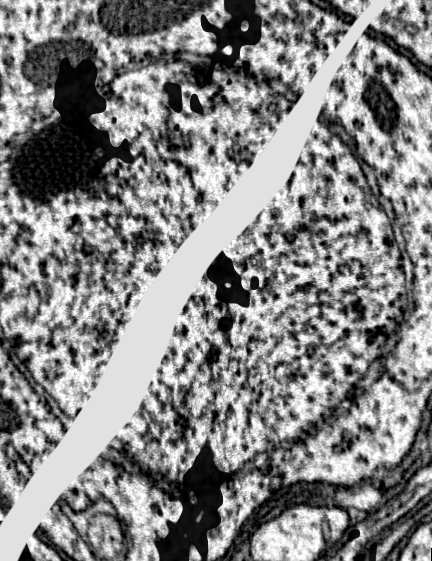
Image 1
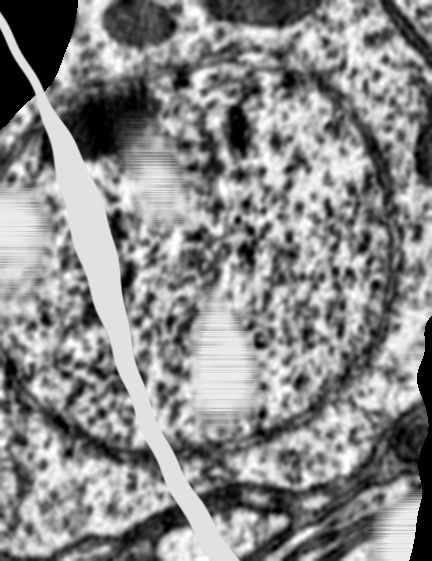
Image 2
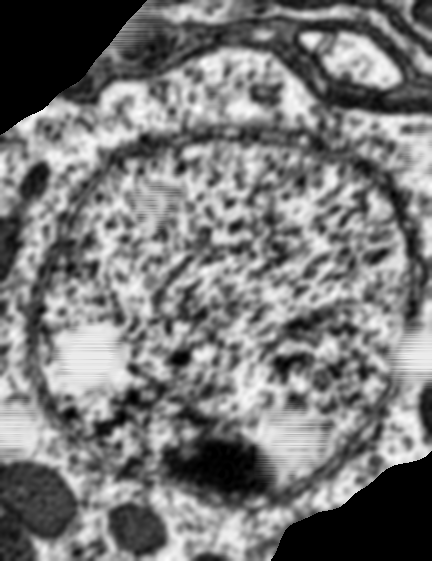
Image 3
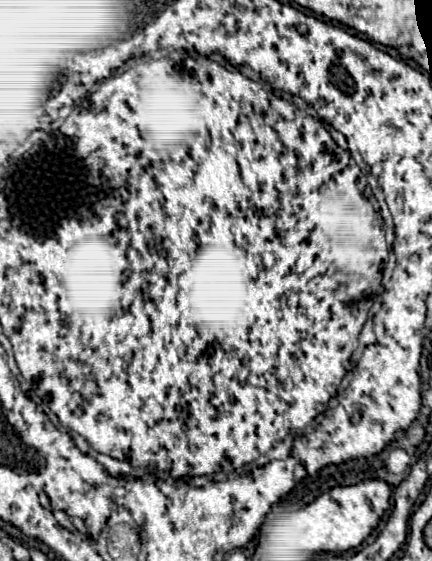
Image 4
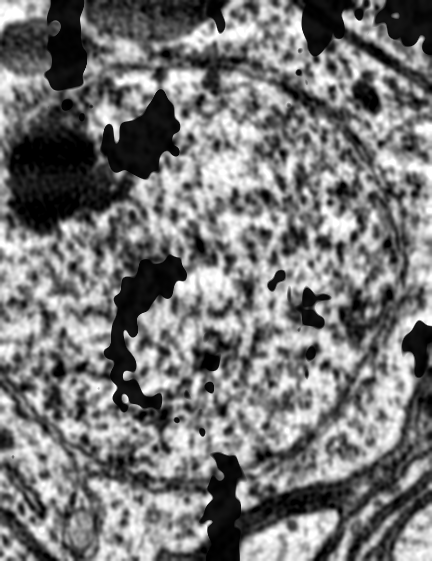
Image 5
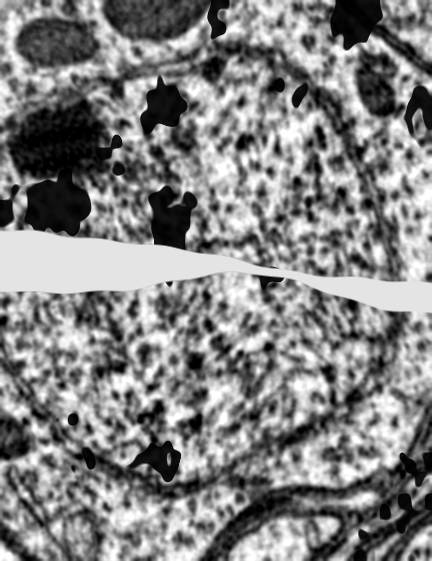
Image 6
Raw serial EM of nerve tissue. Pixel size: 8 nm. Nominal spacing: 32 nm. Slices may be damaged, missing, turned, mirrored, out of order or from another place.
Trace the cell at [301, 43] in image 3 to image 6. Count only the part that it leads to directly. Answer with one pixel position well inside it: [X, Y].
[275, 550]

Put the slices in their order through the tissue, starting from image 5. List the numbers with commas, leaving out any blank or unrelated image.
5, 4, 1, 6, 2, 3

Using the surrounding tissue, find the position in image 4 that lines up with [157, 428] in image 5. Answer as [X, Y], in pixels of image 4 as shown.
[182, 425]

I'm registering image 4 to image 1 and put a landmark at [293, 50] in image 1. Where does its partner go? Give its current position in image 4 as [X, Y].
[257, 40]

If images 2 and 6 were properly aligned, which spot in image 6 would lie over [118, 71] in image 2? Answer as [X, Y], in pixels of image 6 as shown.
[52, 90]

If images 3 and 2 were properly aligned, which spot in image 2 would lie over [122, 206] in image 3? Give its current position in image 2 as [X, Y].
[351, 295]

